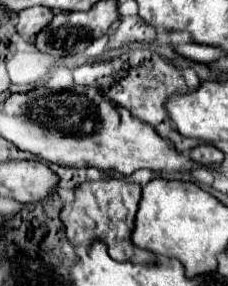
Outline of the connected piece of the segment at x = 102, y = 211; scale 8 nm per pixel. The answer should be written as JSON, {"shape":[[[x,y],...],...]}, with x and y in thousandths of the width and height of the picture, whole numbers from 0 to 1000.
{"shape":[[[474,622],[439,636],[368,636],[333,664],[333,692],[316,713],[289,713],[263,741],[263,769],[289,790],[289,825],[307,853],[395,860],[412,839],[439,839],[474,860],[474,888],[500,909],[535,916],[614,916],[614,923],[684,923],[684,895],[579,853],[570,825],[588,804],[588,755],[614,706],[614,650],[570,643],[561,622]]]}

